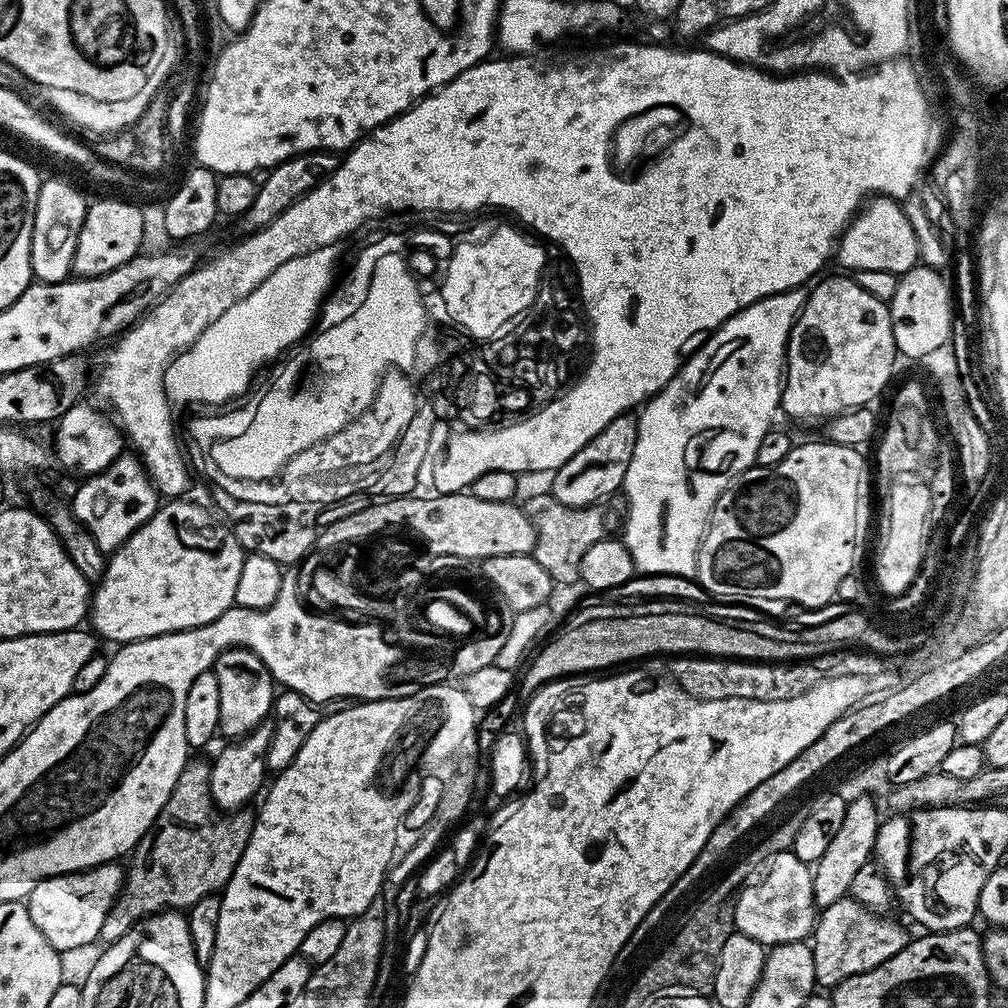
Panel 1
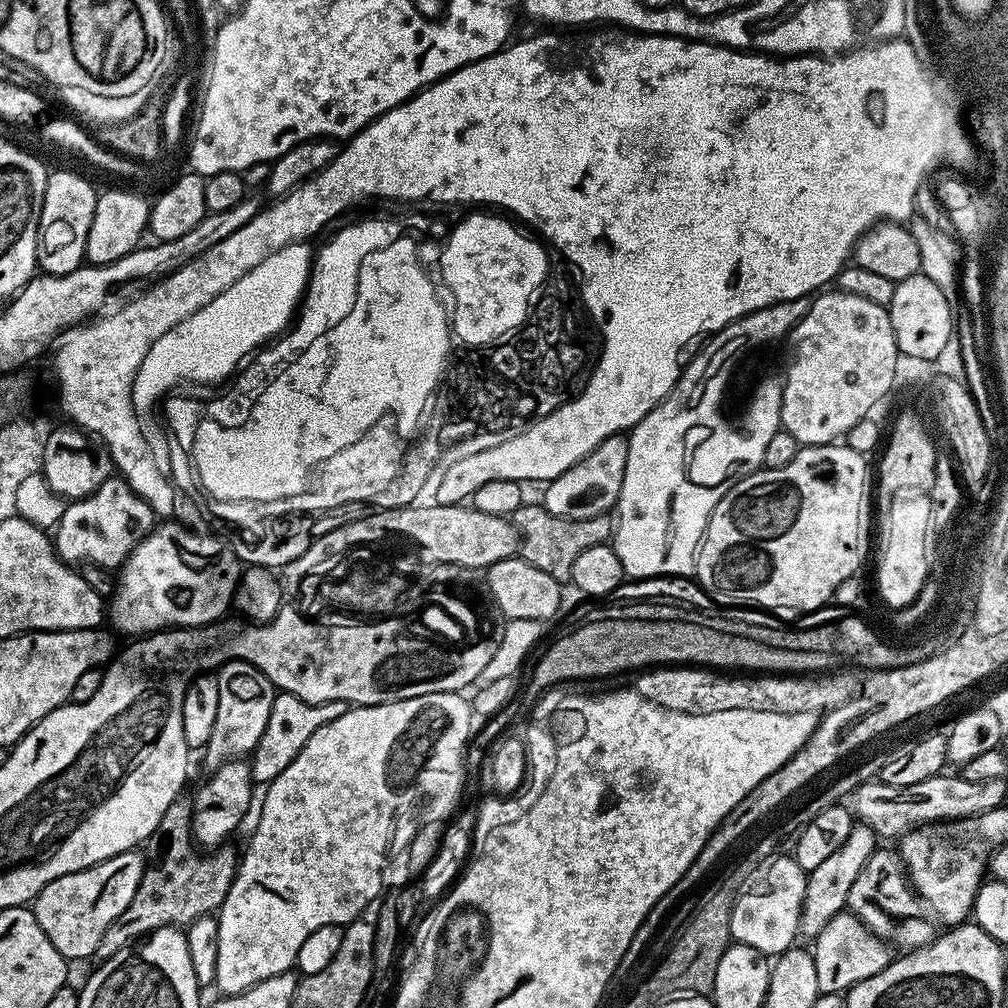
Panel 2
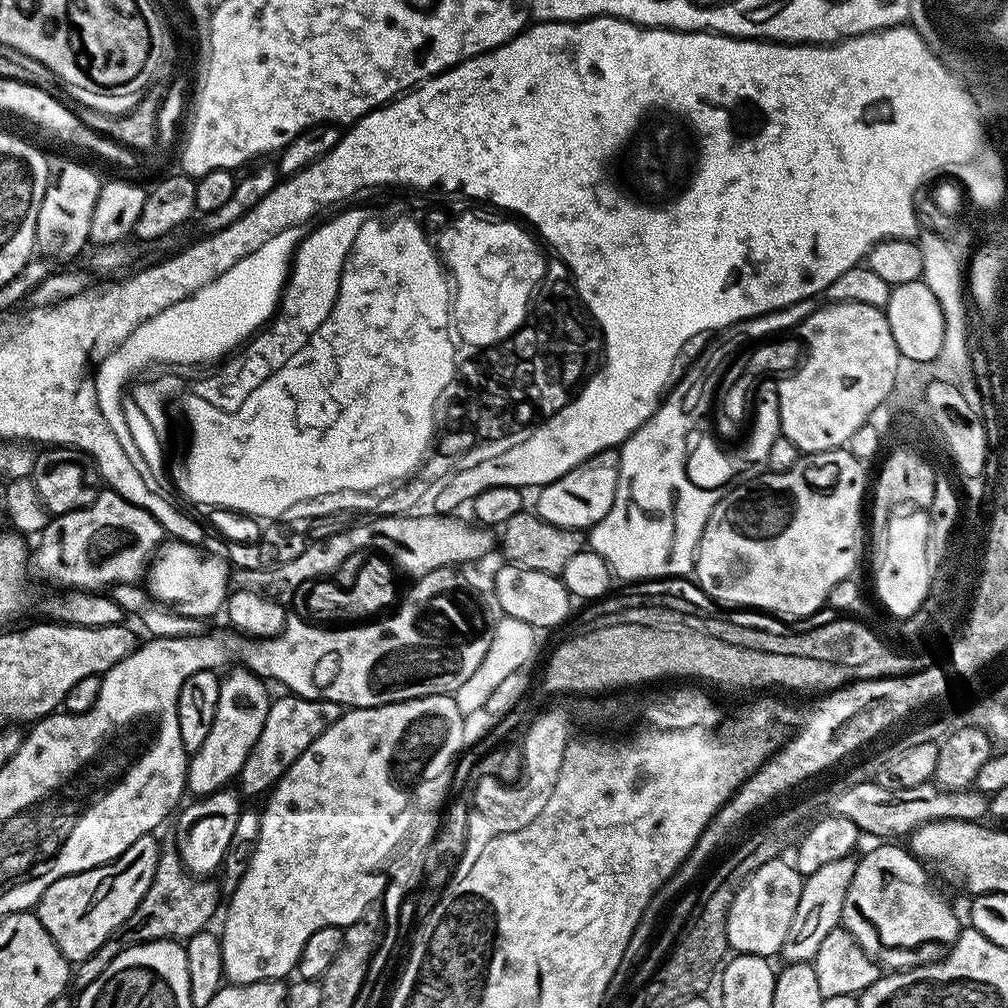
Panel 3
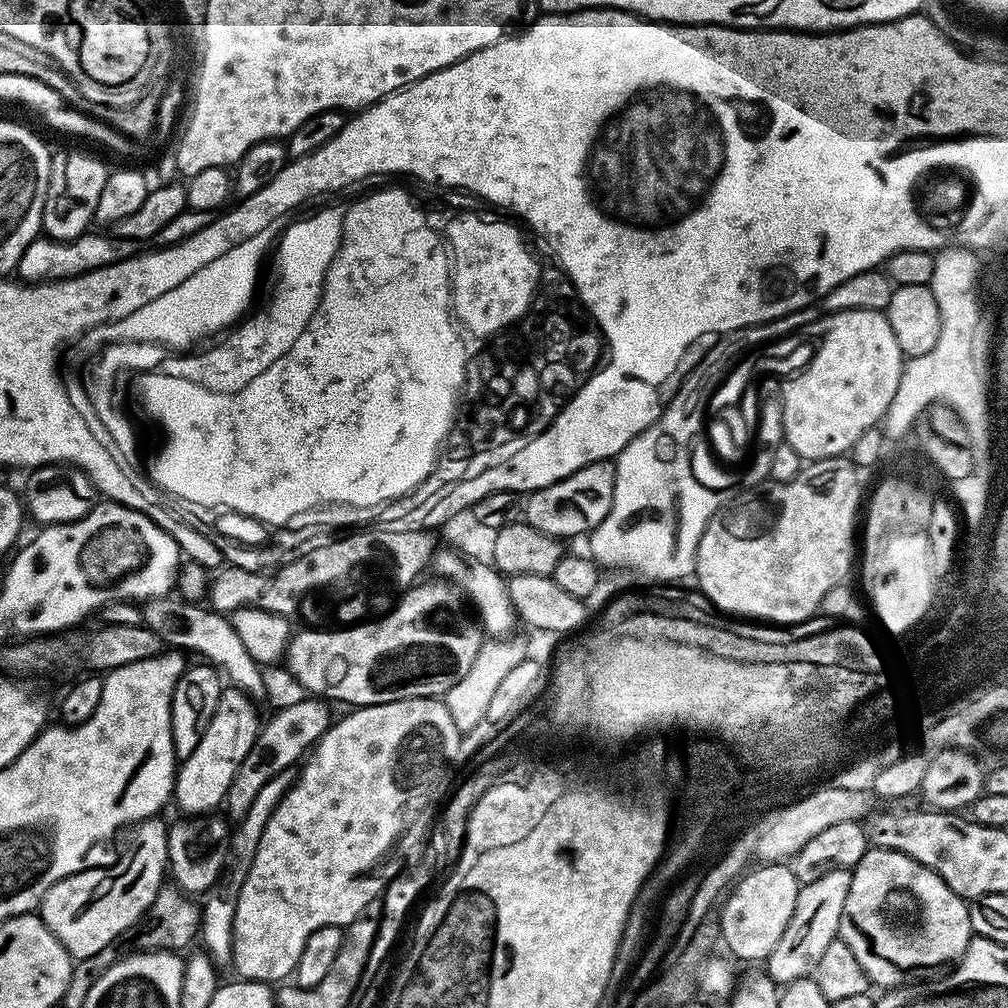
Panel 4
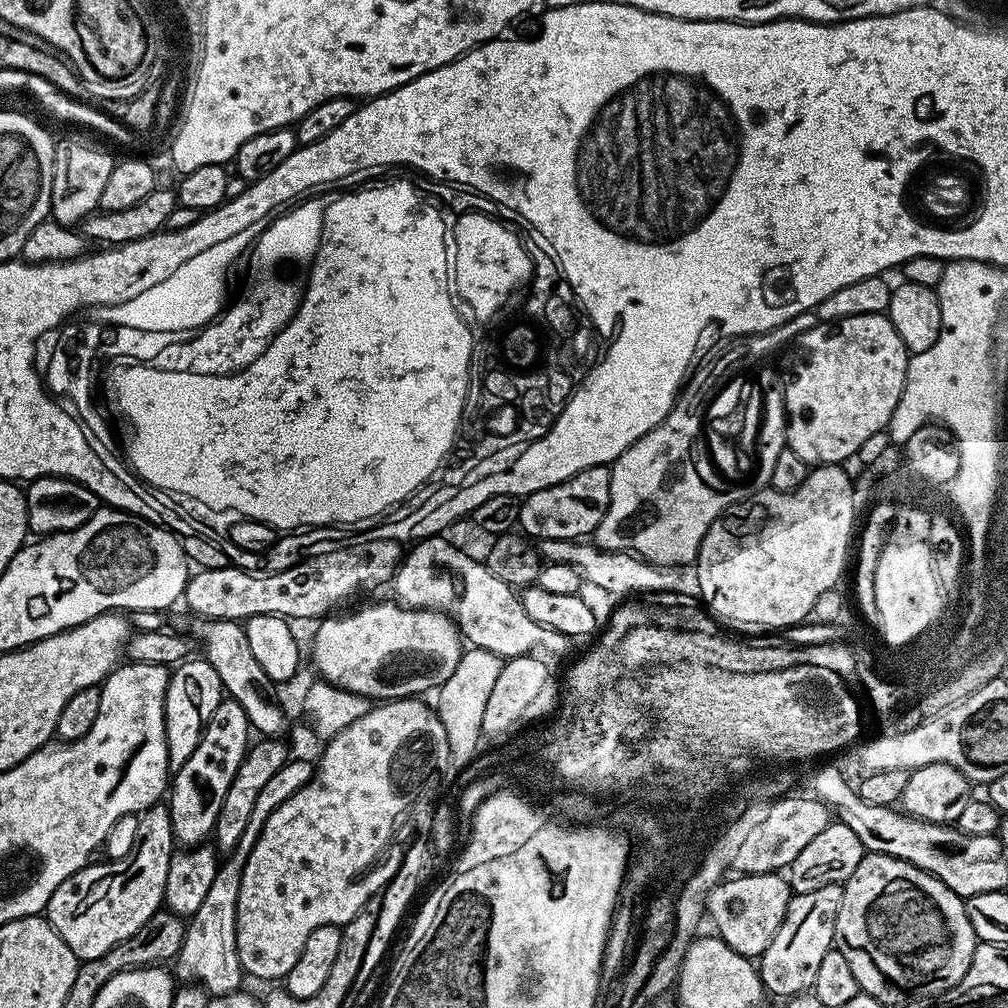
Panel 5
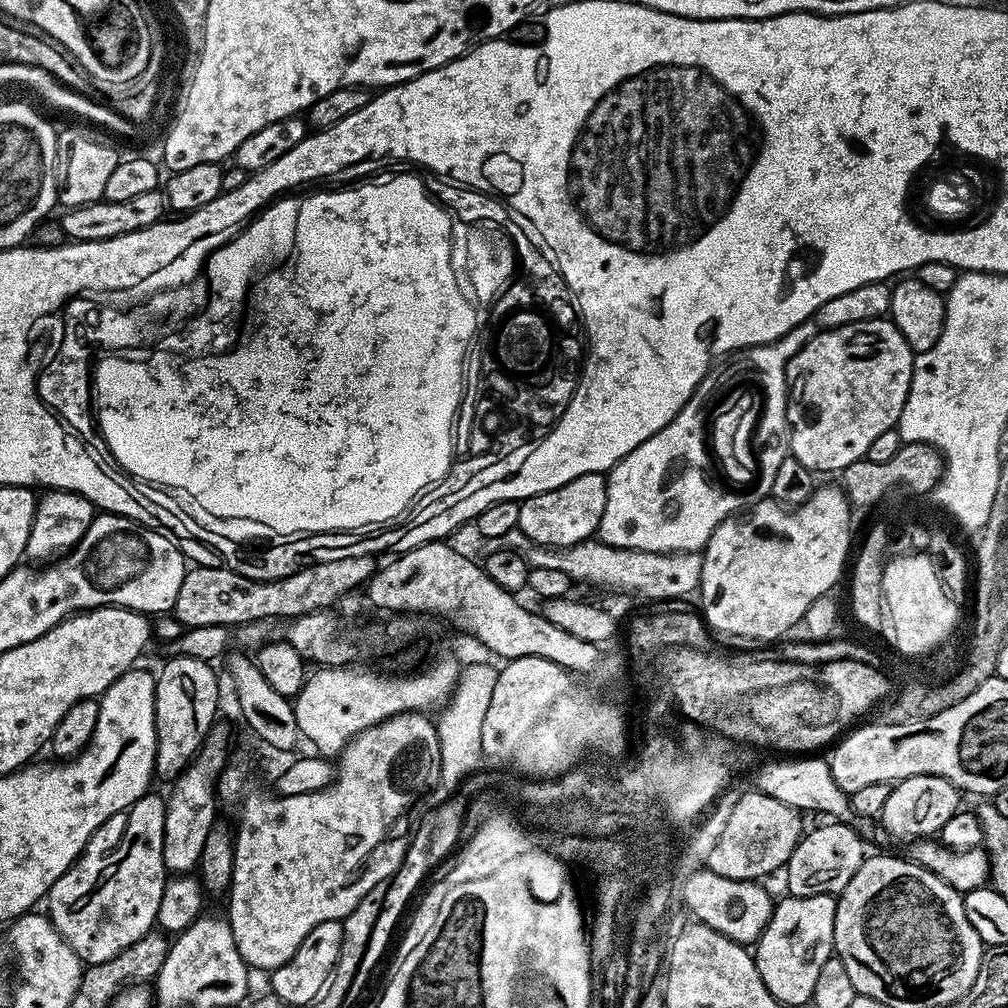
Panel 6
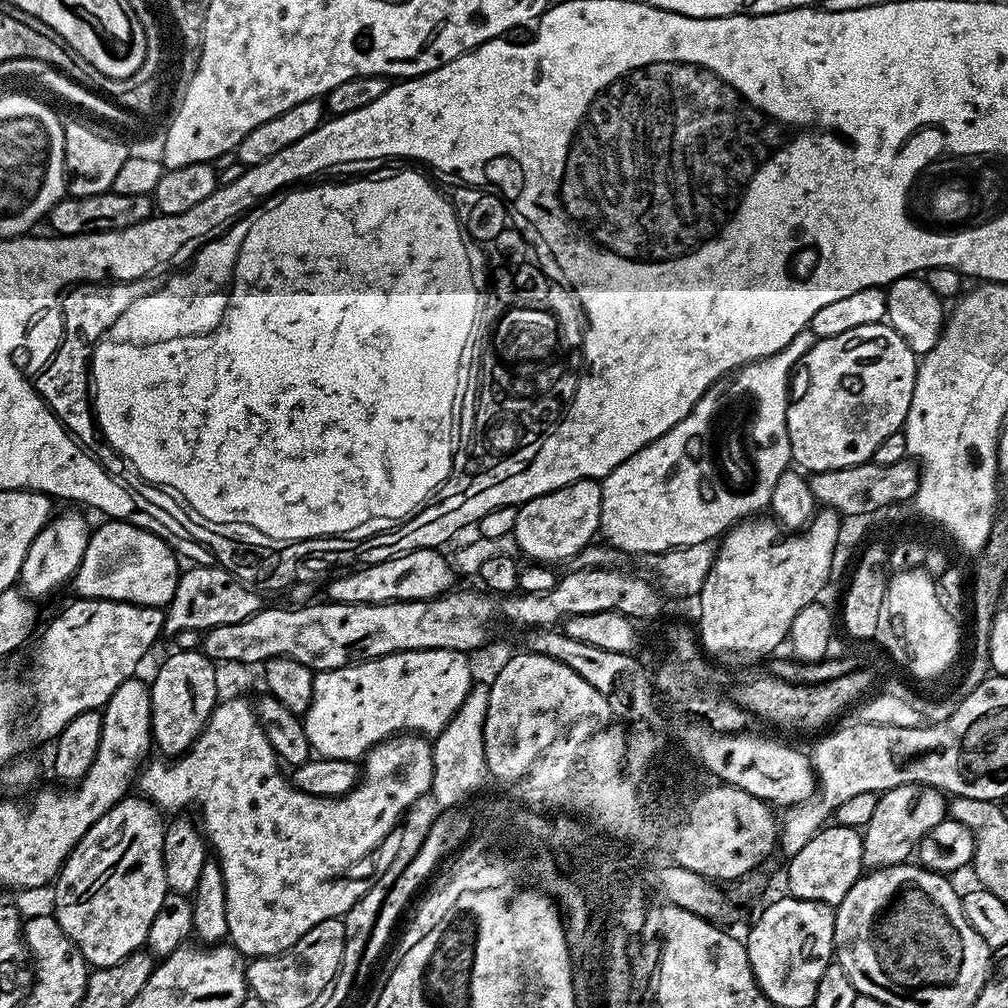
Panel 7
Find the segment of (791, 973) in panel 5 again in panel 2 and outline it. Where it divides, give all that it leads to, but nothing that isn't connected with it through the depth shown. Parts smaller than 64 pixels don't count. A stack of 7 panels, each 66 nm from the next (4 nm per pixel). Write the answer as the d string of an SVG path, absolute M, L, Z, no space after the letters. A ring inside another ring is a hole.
M857 823L850 830L846 842L818 866L818 870L808 873L808 885L806 886L806 898L802 902L802 914L800 915L800 936L806 938L815 938L822 926L830 922L839 912L845 911L850 894L850 886L854 886L854 878L866 866L868 859L878 847L878 837L876 833L870 831L865 824Z

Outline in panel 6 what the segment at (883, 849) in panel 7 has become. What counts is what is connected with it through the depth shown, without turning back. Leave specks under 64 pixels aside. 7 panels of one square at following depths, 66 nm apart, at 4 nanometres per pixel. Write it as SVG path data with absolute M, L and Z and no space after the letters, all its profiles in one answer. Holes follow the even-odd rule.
M912 775L893 785L878 818L892 837L914 842L941 833L946 822L961 811L960 799L960 790L948 779L938 775Z

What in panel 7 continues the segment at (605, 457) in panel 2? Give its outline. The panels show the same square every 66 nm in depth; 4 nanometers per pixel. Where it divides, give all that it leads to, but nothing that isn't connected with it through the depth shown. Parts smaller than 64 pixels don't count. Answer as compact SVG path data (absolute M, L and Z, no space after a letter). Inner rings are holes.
M576 480L553 492L527 500L516 510L515 538L521 553L529 561L545 566L557 566L597 539L600 532L602 490L596 480Z

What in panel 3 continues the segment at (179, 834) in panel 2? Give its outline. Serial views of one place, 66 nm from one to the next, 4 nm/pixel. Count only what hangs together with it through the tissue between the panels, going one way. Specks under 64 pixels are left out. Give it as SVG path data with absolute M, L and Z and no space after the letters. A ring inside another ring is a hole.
M161 839L159 841L160 853L158 854L158 866L154 870L154 878L150 890L138 902L138 910L130 914L130 918L121 928L113 932L105 944L98 946L90 958L79 961L74 968L74 984L77 989L90 986L123 948L129 948L135 944L145 944L155 940L174 940L186 942L194 934L205 931L212 920L212 915L216 912L216 907L220 904L222 889L215 879L201 878L192 875L184 868L183 859L180 857L175 839Z

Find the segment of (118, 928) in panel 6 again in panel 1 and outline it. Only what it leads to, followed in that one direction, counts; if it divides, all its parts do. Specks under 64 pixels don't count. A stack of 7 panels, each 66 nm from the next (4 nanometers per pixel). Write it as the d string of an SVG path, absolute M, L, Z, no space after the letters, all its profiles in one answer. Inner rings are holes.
M119 863L100 864L83 872L68 872L65 876L51 876L38 886L26 898L28 913L34 926L42 930L42 938L54 946L61 954L72 952L75 948L84 948L87 944L100 940L102 922L106 922L106 914L116 905L120 889L126 883L126 872Z

